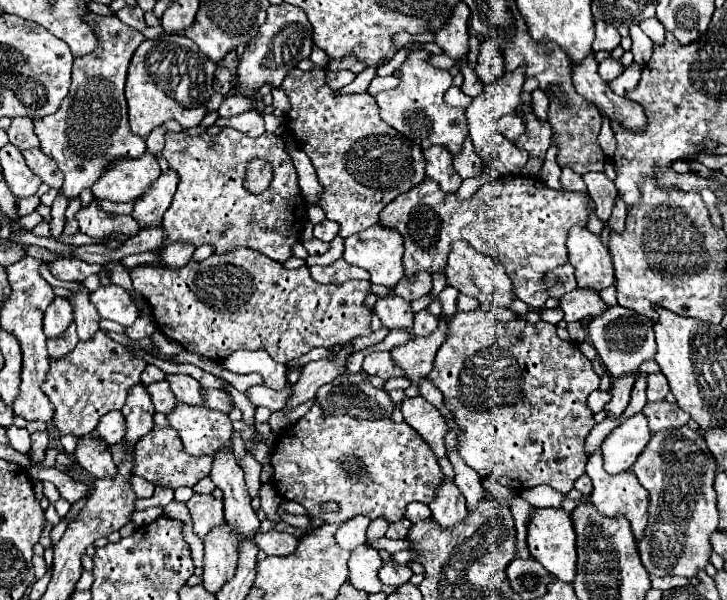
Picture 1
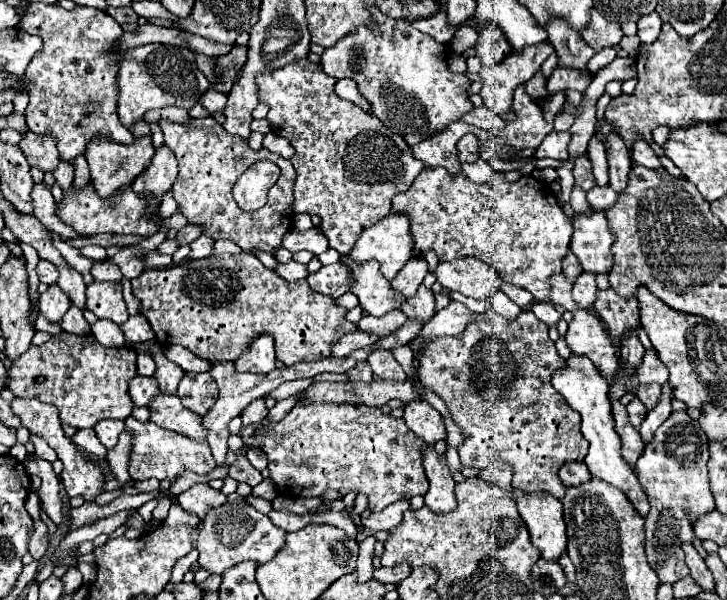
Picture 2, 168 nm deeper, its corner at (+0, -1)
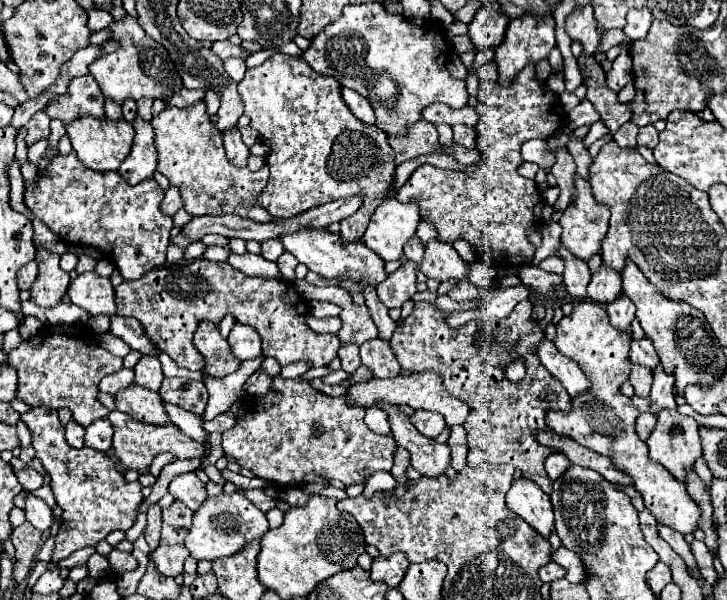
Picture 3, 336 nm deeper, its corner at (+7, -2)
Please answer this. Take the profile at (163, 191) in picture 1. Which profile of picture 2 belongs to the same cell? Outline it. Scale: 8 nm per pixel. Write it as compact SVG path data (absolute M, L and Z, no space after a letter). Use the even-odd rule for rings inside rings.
M162 145L154 151L148 167L132 181L132 189L140 195L156 195L162 197L178 175L178 165L174 153Z

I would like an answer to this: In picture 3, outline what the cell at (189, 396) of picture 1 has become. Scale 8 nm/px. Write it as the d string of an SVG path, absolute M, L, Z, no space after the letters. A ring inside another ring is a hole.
M143 356L133 372L135 372L135 384L149 388L153 392L159 392L165 374L157 356Z

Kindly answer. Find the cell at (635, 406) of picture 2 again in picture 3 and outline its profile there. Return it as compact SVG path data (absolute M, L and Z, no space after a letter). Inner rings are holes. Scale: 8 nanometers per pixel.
M649 412L639 414L639 418L637 418L635 426L637 426L637 434L639 434L639 438L641 438L641 440L645 440L645 438L651 434L651 430L655 428L655 416L653 416L653 414L649 414Z

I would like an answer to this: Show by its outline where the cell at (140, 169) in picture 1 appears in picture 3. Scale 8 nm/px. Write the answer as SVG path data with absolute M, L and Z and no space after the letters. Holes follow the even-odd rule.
M81 116L73 124L67 124L65 128L67 128L67 136L69 136L73 150L75 150L77 158L81 160L81 164L95 172L117 172L119 164L123 164L123 160L129 156L131 140L135 136L135 130L125 120L101 122L91 116Z

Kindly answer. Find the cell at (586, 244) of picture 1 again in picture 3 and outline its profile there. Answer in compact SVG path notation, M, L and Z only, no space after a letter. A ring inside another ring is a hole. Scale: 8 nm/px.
M575 178L575 200L563 212L559 224L563 226L563 246L583 262L599 252L599 244L609 228L609 210L595 202L591 186L583 178Z

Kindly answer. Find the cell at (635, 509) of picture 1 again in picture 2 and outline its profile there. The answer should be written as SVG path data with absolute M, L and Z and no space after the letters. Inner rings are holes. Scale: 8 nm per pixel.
M570 355L566 359L566 365L562 369L554 371L552 383L554 383L556 391L570 403L570 407L574 407L582 415L582 435L590 441L590 449L588 449L588 455L586 455L584 463L590 467L590 473L594 477L600 477L606 483L622 489L628 495L630 503L636 507L636 511L642 517L646 517L648 509L650 509L648 495L642 489L640 481L636 479L634 469L630 469L630 465L622 459L620 439L618 439L618 433L614 431L614 419L612 419L612 413L610 413L610 399L608 399L608 389L610 387L600 377L594 363L590 363L590 359L586 359L586 357Z

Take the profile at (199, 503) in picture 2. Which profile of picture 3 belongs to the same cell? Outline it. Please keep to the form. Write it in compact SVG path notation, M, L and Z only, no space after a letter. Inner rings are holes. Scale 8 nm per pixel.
M195 474L175 476L169 484L169 492L191 510L197 510L207 500L205 484Z

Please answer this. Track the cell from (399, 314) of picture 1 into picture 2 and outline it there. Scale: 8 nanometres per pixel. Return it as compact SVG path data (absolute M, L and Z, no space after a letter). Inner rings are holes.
M344 255L340 261L352 273L350 293L360 299L362 309L366 309L374 317L382 317L392 309L400 309L400 305L404 303L404 295L392 289L390 281L380 273L378 263L374 259L356 263L352 257Z

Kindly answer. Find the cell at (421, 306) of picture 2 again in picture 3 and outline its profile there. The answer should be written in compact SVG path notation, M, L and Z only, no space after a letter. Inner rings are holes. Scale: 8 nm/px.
M413 262L401 264L393 274L387 276L383 284L379 284L377 288L379 300L387 308L401 308L403 302L411 300L413 294L417 292L415 276L417 276L417 266Z

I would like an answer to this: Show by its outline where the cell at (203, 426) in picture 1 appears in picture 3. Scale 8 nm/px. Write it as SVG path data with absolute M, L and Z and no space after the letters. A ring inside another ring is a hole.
M129 386L121 390L117 396L117 410L129 414L131 418L147 424L171 424L171 418L167 416L167 410L163 410L163 400L159 392L151 392L141 386Z

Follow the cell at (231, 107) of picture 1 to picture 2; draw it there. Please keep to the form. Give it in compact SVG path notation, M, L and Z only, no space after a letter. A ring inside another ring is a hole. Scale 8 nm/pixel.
M208 89L202 97L200 97L200 103L202 107L206 107L210 113L214 111L222 111L224 105L226 105L226 95L216 91L216 89Z

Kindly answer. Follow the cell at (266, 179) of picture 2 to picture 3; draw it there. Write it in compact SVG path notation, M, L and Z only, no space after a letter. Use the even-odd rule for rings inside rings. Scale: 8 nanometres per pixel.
M283 52L273 54L261 66L247 68L245 78L239 82L239 96L245 104L245 114L251 118L251 126L261 134L261 140L273 150L267 156L271 176L263 192L257 196L257 204L269 210L275 218L291 218L331 200L359 194L363 196L361 208L353 216L339 222L339 240L343 240L343 244L357 242L363 236L375 208L383 204L383 200L393 196L397 164L395 154L391 152L391 146L387 142L387 134L373 124L363 124L351 114L351 110L341 98L341 86L335 78L317 74L303 58L295 58Z

